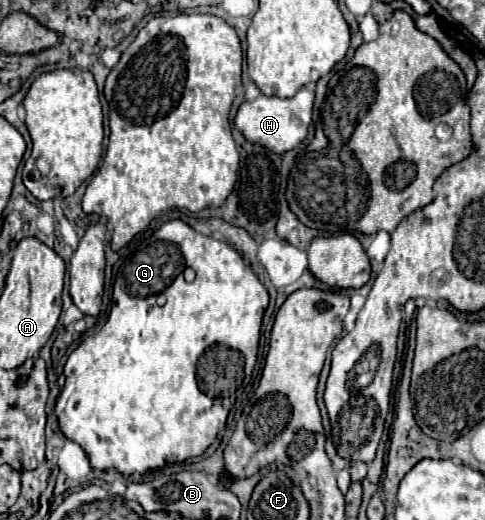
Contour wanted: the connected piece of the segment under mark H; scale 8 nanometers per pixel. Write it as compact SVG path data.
M314 84L300 88L298 94L292 98L276 98L276 96L268 98L260 94L257 98L240 104L234 118L234 126L244 134L248 142L272 148L272 152L280 154L292 150L306 138L312 120L312 104L314 104Z

